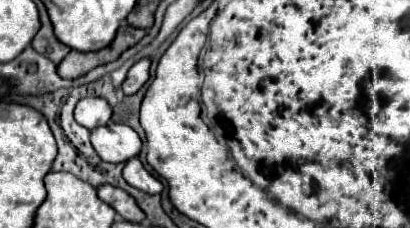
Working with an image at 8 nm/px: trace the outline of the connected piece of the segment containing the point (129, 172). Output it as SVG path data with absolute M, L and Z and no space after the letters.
M131 158L129 162L125 162L123 178L125 178L131 186L135 186L135 188L139 188L139 190L143 190L143 192L147 192L147 194L161 194L161 190L163 190L163 184L161 184L153 174L149 174L149 172L143 168L143 164L141 164L139 158Z

